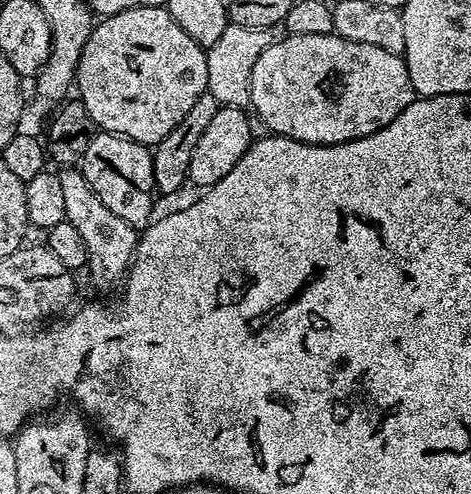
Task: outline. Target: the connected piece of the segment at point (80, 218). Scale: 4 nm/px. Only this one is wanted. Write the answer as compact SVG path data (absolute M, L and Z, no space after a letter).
M65 167L59 177L66 206L64 218L70 222L70 226L77 228L78 234L82 234L82 242L86 242L86 272L92 275L98 291L108 292L127 277L128 270L132 267L132 258L136 255L137 229L130 222L118 218L118 214L110 214L110 209L102 203L102 198L98 198L98 194L90 190L90 182L86 182L79 167Z

